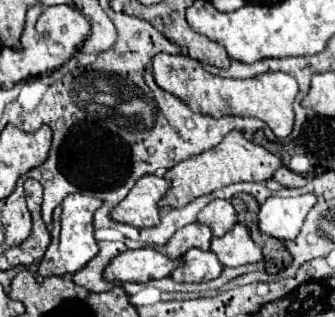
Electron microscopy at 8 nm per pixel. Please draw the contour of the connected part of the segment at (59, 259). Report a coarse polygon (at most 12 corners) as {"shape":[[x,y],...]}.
{"shape":[[68,195],[38,281],[72,275],[98,255],[94,213],[102,201]]}

